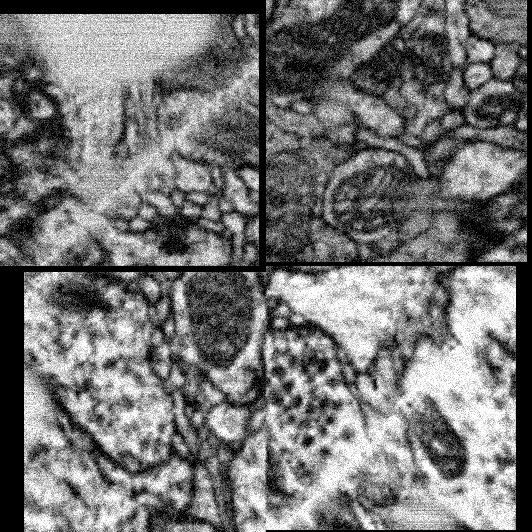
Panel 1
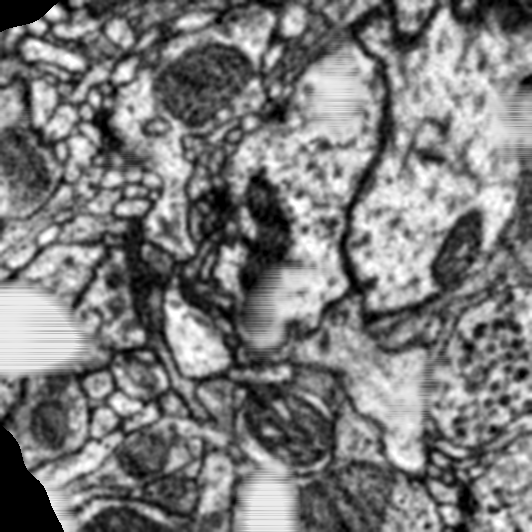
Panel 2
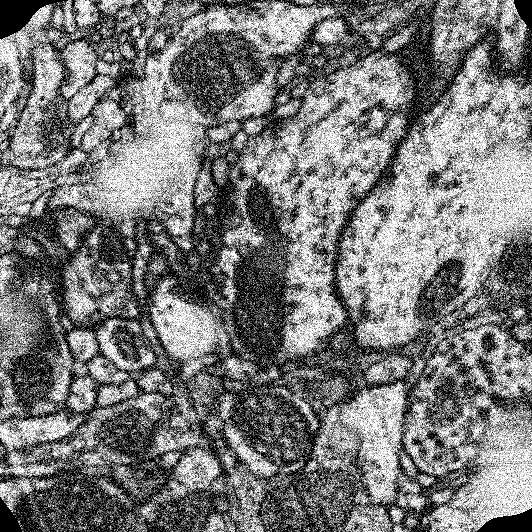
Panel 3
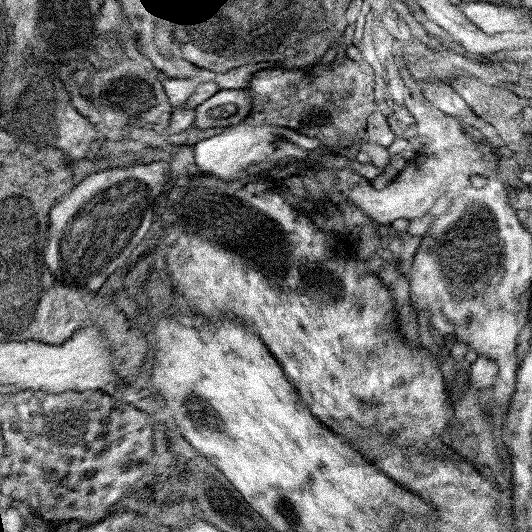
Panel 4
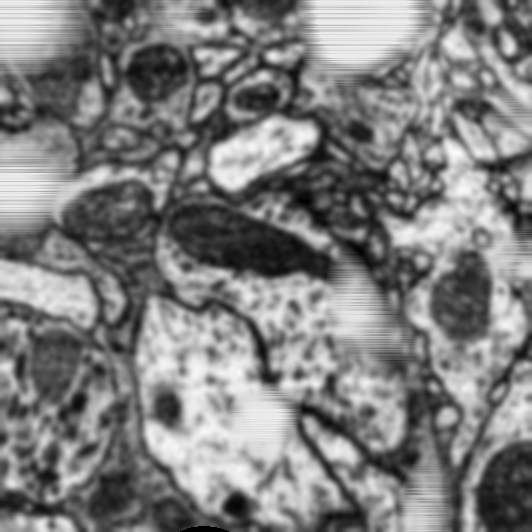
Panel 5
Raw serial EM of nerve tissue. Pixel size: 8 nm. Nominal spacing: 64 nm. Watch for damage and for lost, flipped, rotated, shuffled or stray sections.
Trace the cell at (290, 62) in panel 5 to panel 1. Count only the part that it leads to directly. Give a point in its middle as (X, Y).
(504, 67)

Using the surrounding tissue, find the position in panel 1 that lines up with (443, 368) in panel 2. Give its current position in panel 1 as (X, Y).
(328, 363)

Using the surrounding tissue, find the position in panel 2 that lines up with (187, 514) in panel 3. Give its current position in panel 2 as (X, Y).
(214, 528)

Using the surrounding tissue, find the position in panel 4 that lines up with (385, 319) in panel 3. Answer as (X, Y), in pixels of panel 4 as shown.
(198, 362)

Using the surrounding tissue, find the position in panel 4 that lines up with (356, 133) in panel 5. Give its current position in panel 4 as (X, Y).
(314, 120)

